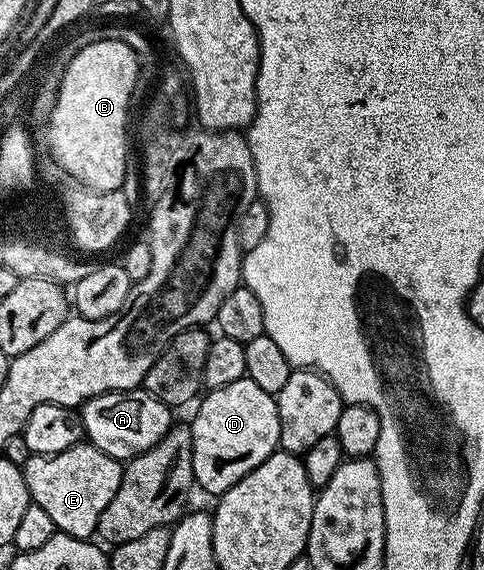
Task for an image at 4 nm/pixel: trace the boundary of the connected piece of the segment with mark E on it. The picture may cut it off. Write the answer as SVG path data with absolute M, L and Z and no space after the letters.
M82 442L54 456L30 455L23 471L30 501L43 506L54 529L87 540L96 533L99 518L103 510L107 510L107 502L111 502L115 490L119 490L123 464L103 454L103 450L94 444Z

